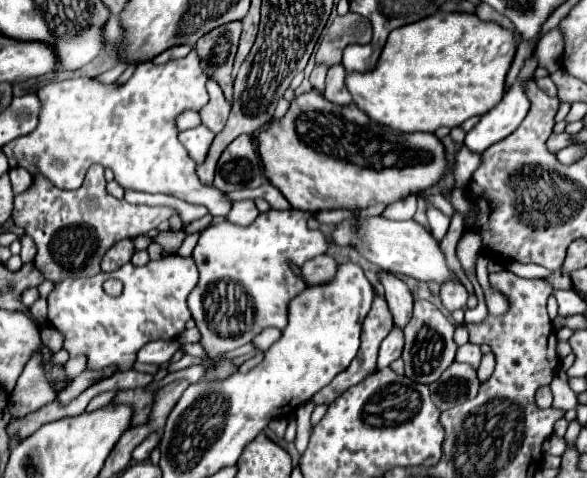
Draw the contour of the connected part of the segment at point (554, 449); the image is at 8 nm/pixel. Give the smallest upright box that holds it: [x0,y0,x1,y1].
[542,435,567,456]

